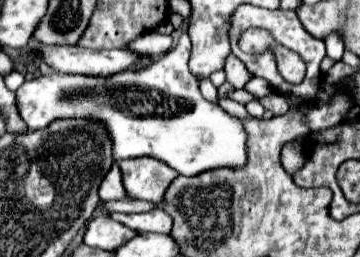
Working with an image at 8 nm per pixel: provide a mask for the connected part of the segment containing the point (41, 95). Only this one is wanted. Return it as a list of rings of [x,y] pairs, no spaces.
[[[182,30],[178,46],[160,60],[114,76],[46,74],[26,80],[16,90],[16,102],[28,130],[42,130],[60,118],[98,120],[112,138],[114,162],[150,156],[162,160],[182,176],[214,168],[242,168],[246,164],[246,132],[238,118],[208,102],[188,68],[190,38]]]

